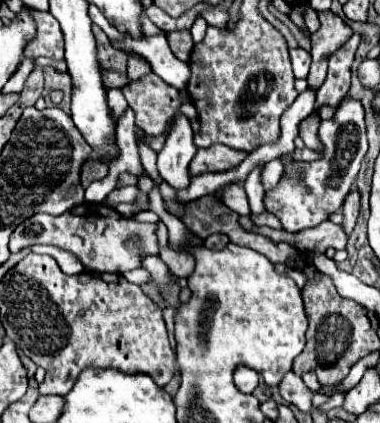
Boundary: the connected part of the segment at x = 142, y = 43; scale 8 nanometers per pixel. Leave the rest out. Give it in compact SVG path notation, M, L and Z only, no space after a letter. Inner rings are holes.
M128 34L126 38L116 44L112 42L114 48L118 50L134 50L138 52L140 56L144 56L150 66L152 66L152 72L158 74L166 84L174 86L174 88L186 88L188 86L188 78L190 78L190 66L182 60L178 60L170 46L168 46L168 40L164 34L158 34L158 36L144 36L142 40L132 40Z

